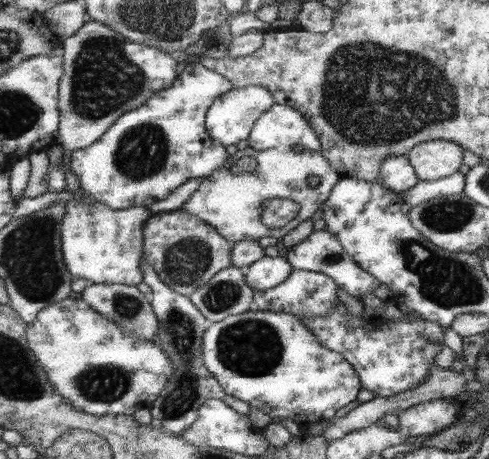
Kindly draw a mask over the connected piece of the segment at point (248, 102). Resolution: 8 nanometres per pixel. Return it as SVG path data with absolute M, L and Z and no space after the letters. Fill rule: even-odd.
M249 85L243 88L236 88L215 100L206 116L206 125L213 139L222 142L225 147L231 146L231 144L236 145L241 140L250 138L257 120L269 112L273 104L277 103L273 93L267 87L263 87L263 85Z

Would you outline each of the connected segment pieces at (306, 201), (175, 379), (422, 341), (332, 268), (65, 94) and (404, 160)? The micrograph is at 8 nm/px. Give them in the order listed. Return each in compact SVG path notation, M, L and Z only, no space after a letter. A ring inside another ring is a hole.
M250 146L237 150L229 157L226 165L213 174L203 177L199 188L181 206L181 210L211 223L221 235L233 243L241 241L259 241L262 238L275 237L279 240L297 228L301 222L309 220L329 199L342 174L331 166L323 152L302 149L269 149L258 151ZM251 156L258 163L252 172L235 172L231 164L239 158ZM267 198L289 198L300 204L300 214L283 227L267 227L258 219L261 202Z
M145 255L141 258L141 263L143 263L143 271L145 271L143 282L151 288L151 305L153 305L155 313L159 315L157 342L171 357L171 361L175 365L175 374L171 376L162 396L155 401L155 405L151 409L153 419L160 420L161 425L168 429L172 435L181 437L193 427L198 419L200 408L210 399L226 401L226 404L235 408L237 412L248 415L252 408L249 402L237 400L235 397L227 395L227 391L205 364L203 339L205 331L213 322L199 310L190 296L175 291L171 285L165 283L155 268L145 260Z
M396 296L384 300L378 313L367 309L363 316L352 318L347 306L339 302L325 316L301 316L301 319L323 345L341 353L355 367L364 390L375 391L377 398L390 398L423 383L435 365L437 352L445 345L445 331L449 329L435 320L424 319Z
M327 228L313 231L301 243L289 248L286 257L297 270L322 272L330 276L347 293L351 296L357 296L358 299L363 294L375 292L381 286L381 281L370 272L365 271L355 261L355 257L345 251L343 243L337 239L337 236L333 235Z
M88 21L79 32L66 38L63 41L63 49L65 49L66 74L59 86L61 124L58 141L64 150L72 153L83 150L103 138L107 130L118 122L119 117L143 106L156 92L171 87L181 74L181 71L177 70L179 62L176 55L129 40L123 33L111 28L111 25L105 26L99 21Z
M409 155L392 156L383 162L381 171L382 174L377 181L400 194L405 190L411 190L420 180Z

